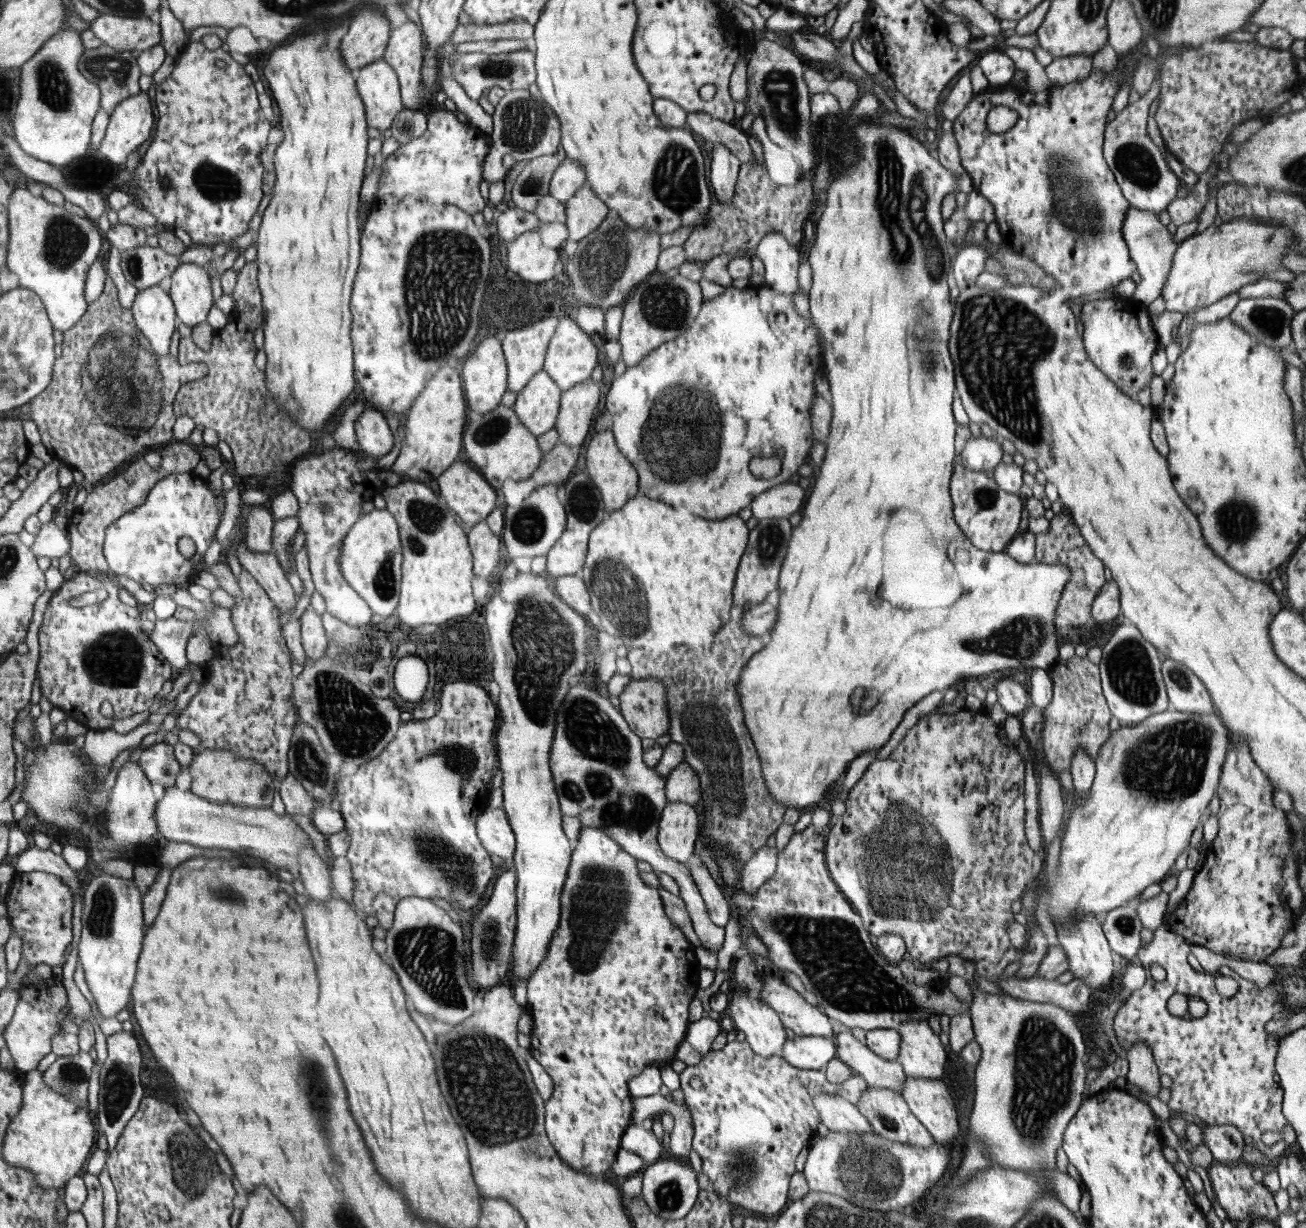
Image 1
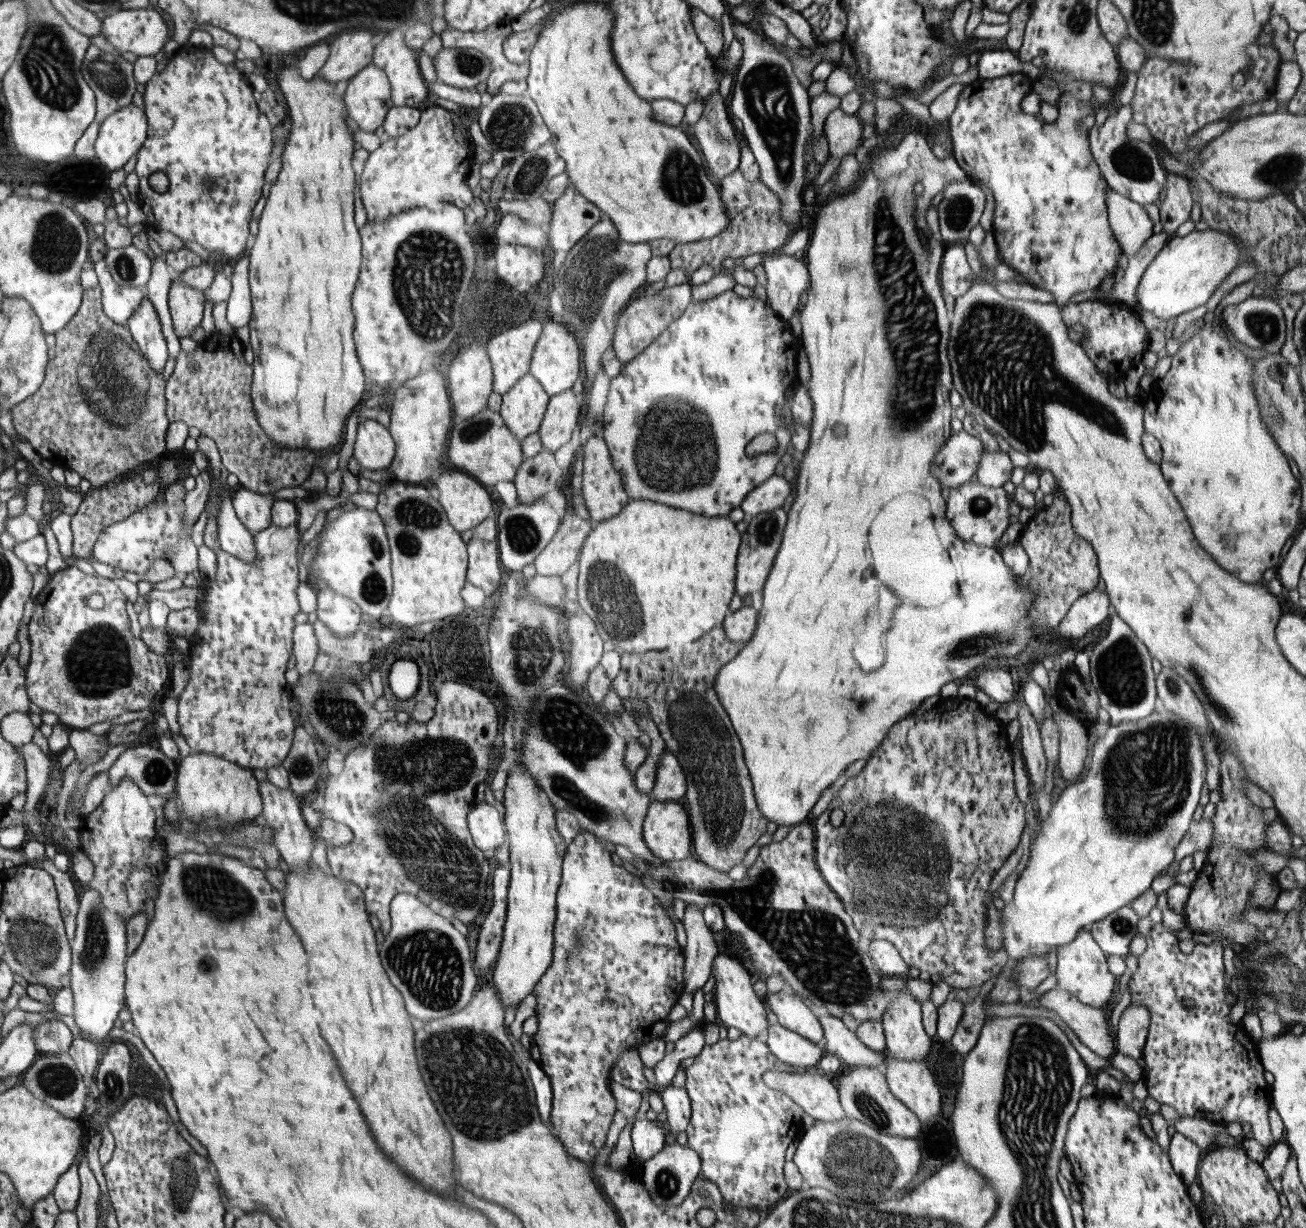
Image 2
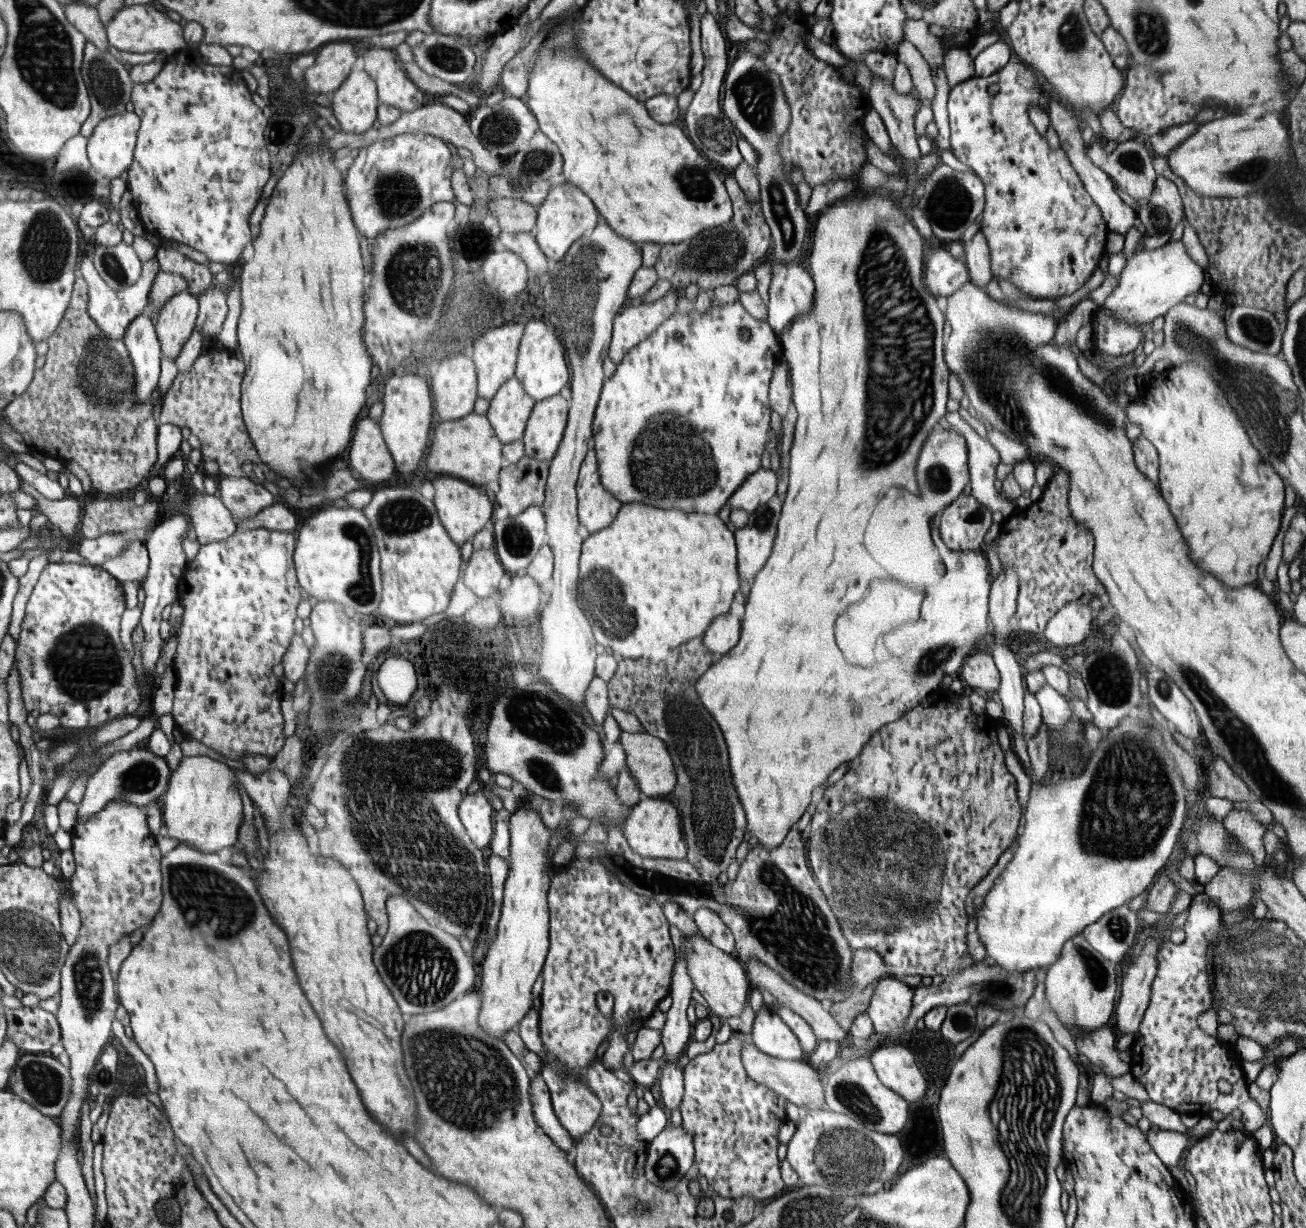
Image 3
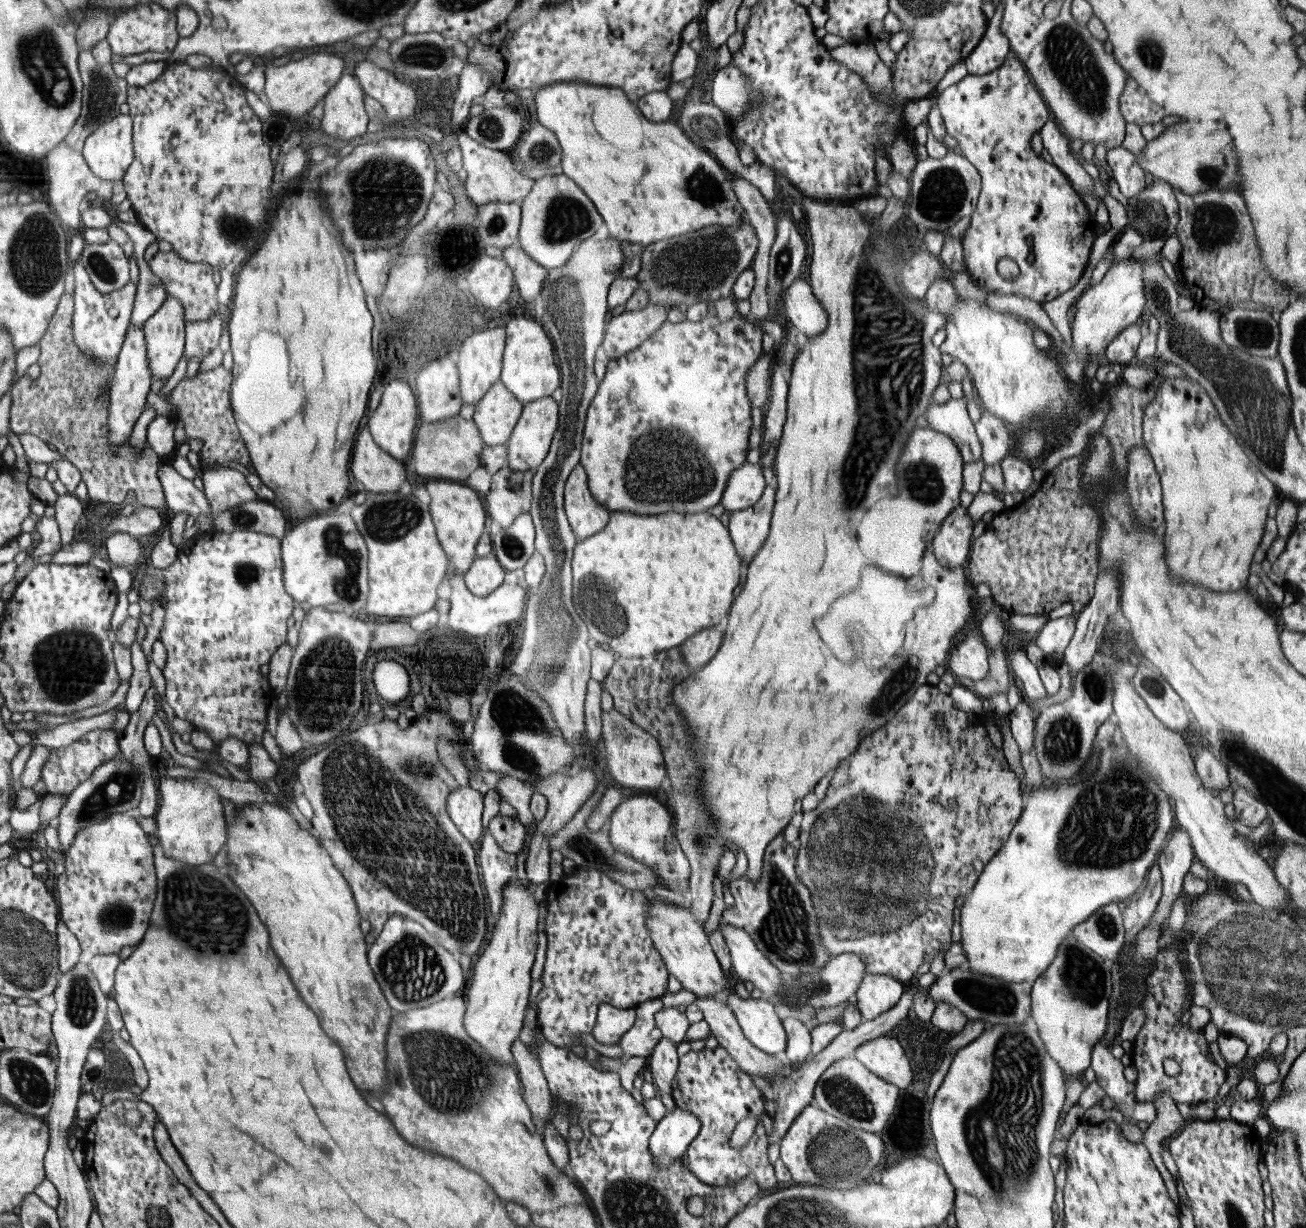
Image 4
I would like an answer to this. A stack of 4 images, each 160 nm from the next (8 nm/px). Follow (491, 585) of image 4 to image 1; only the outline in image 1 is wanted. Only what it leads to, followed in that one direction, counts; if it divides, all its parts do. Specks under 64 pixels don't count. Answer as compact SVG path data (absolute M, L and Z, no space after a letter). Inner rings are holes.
M485 520L472 526L468 536L475 557L475 572L490 582L500 560L500 540Z

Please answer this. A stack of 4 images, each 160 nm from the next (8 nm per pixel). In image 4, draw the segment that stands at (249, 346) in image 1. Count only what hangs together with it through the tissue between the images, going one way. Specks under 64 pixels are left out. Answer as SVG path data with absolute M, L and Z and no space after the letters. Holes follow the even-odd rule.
M223 364L200 372L192 378L183 379L167 396L167 402L172 404L174 411L171 418L181 416L185 424L185 431L189 439L202 441L202 462L204 466L226 467L229 462L235 462L252 468L251 456L239 431L236 416L231 404L232 372L224 368Z

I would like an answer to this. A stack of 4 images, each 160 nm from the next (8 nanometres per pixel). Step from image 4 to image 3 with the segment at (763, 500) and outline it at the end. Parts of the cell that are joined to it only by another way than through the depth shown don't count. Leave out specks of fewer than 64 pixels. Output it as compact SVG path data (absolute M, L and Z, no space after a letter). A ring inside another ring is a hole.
M782 468L778 473L778 490L776 494L766 503L750 513L748 523L735 531L735 541L737 544L737 567L740 578L744 582L752 582L755 576L762 570L768 557L771 555L773 544L777 535L777 524L781 517L781 510L786 498L786 488L788 488L788 470Z

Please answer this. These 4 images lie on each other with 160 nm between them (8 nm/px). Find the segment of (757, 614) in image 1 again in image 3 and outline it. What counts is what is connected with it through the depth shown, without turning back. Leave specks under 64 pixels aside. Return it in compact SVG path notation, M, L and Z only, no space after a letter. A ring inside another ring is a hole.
M730 611L717 616L702 636L705 645L713 654L725 655L738 644L741 635L741 619L732 616Z

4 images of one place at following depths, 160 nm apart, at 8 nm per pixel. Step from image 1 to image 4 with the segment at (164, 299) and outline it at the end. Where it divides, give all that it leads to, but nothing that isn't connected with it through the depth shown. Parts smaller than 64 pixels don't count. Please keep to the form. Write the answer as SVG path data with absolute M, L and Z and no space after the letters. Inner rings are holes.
M131 326L124 340L123 349L117 356L114 378L109 384L109 438L110 448L120 448L131 436L134 425L146 406L146 397L151 392L152 372L150 372L146 336L142 326Z

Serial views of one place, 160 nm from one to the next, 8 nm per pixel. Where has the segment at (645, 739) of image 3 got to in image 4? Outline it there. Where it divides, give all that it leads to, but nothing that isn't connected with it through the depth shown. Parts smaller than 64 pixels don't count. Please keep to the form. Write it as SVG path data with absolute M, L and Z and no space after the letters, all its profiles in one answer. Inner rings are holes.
M614 708L611 711L603 711L602 720L604 749L600 755L607 762L611 780L626 788L660 788L662 780L666 778L666 770L662 766L665 758L662 758L663 750L660 750L659 740Z

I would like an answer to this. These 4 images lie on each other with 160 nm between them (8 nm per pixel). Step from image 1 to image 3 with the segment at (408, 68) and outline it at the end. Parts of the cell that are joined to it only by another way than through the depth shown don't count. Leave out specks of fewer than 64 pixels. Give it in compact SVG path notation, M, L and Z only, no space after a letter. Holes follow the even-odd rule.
M370 46L363 57L364 70L377 82L379 102L408 113L424 104L424 92L408 76L396 54L384 47Z

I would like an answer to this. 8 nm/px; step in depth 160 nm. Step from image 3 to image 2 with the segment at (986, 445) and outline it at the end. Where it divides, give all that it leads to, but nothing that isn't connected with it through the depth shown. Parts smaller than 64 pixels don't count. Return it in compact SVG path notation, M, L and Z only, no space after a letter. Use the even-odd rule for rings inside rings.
M985 450L976 474L978 475L978 481L985 485L989 487L1002 487L1010 480L1012 470L1014 470L1014 466L1008 453Z

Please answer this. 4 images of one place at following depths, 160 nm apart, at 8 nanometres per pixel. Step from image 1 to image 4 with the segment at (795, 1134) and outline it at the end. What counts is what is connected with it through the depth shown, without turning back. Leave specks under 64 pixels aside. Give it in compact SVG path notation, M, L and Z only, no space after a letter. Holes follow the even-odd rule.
M718 1045L714 1049L691 1050L680 1057L671 1095L675 1106L691 1112L701 1122L697 1137L686 1151L690 1161L688 1169L700 1182L724 1187L732 1186L749 1176L762 1190L778 1184L773 1164L768 1159L769 1136L762 1121L758 1121L754 1134L745 1147L734 1149L729 1146L730 1135L736 1124L748 1116L761 1118L765 1110L762 1092L725 1048Z

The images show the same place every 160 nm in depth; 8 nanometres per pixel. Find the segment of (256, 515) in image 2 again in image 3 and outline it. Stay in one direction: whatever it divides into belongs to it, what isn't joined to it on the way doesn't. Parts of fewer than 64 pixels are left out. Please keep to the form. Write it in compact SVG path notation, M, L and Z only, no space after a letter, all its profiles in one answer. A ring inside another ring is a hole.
M220 476L217 494L237 519L256 516L276 502L272 487L235 476Z

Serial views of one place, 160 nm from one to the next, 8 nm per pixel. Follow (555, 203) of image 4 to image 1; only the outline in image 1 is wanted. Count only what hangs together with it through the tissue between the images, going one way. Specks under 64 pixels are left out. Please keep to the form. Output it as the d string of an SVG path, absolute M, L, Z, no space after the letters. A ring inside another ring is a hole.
M585 183L576 194L565 202L567 209L567 228L569 230L568 241L581 241L585 236L597 230L607 218L610 208Z

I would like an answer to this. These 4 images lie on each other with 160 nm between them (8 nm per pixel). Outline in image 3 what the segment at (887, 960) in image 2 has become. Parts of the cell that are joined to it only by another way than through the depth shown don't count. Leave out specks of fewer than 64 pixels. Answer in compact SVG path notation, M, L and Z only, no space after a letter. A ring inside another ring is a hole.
M855 949L851 977L853 990L863 990L868 984L888 976L887 964L876 949Z

